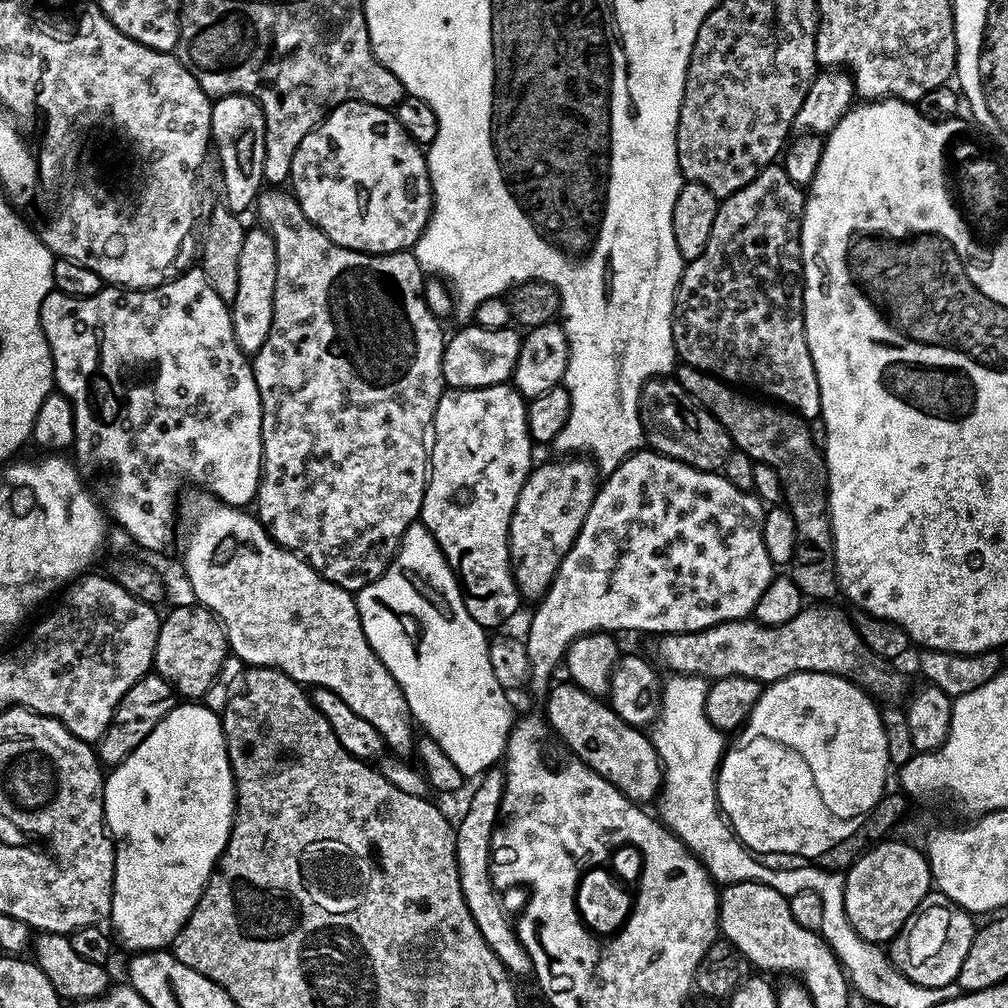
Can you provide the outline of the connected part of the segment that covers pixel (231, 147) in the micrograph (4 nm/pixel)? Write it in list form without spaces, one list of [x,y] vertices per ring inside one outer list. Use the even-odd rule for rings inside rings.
[[[221,96],[212,105],[212,139],[214,156],[220,159],[220,176],[224,179],[223,203],[237,214],[255,205],[256,197],[265,187],[264,115],[260,103],[252,96]]]

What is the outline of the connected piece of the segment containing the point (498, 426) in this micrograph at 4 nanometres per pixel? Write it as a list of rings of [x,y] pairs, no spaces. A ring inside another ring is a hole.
[[[511,383],[482,386],[481,388],[448,388],[440,396],[430,429],[430,471],[428,485],[424,491],[424,501],[420,507],[419,519],[430,530],[430,534],[438,542],[438,546],[444,557],[447,558],[452,571],[456,573],[462,585],[464,605],[466,610],[470,610],[470,618],[474,618],[474,622],[481,624],[485,630],[496,630],[492,628],[506,623],[519,610],[520,604],[522,605],[520,591],[516,589],[516,583],[512,577],[512,559],[508,553],[508,527],[510,526],[510,518],[514,514],[514,506],[518,502],[518,494],[522,490],[529,472],[534,467],[534,459],[532,460],[534,445],[528,433],[527,409],[525,397],[521,396]]]

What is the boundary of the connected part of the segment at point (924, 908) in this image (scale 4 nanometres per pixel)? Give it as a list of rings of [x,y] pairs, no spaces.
[[[935,890],[929,891],[904,931],[891,940],[891,963],[896,963],[895,967],[906,974],[906,978],[922,986],[956,984],[958,970],[962,970],[962,962],[970,950],[970,942],[976,937],[977,925],[972,924],[972,920],[973,917],[963,908],[957,908],[950,898]]]

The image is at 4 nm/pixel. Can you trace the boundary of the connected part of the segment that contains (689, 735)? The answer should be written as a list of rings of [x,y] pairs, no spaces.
[[[672,674],[663,681],[660,694],[660,713],[650,728],[650,739],[656,747],[662,765],[662,787],[658,793],[658,816],[692,853],[708,869],[708,875],[721,885],[737,884],[740,881],[740,852],[736,852],[736,831],[720,810],[716,798],[716,774],[726,751],[725,733],[719,732],[706,718],[706,694],[709,681],[703,676]]]

